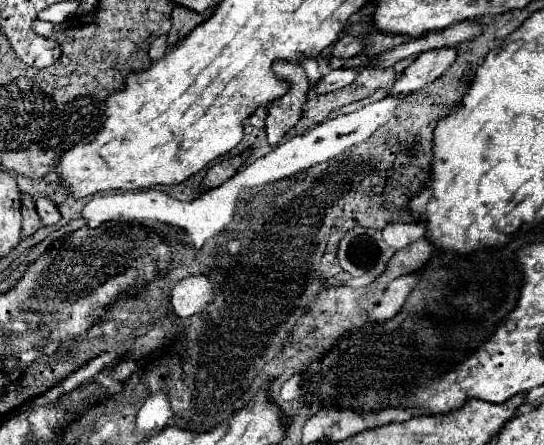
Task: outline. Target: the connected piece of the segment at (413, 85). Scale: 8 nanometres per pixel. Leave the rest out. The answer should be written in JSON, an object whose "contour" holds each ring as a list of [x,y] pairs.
{"contour":[[[441,48],[419,54],[415,62],[401,74],[399,80],[387,90],[387,96],[401,96],[409,92],[419,92],[421,88],[429,86],[437,78],[445,74],[445,70],[455,62],[457,50],[455,48]]]}

